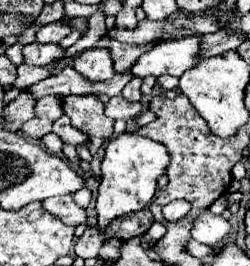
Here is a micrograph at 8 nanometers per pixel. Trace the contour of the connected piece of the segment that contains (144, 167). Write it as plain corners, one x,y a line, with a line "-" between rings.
121,134
107,144
107,152
101,164
101,186
97,194
97,214
99,214
99,230
103,232
115,218
133,214
143,210
155,196
157,178
165,174
169,164
167,150
149,138

